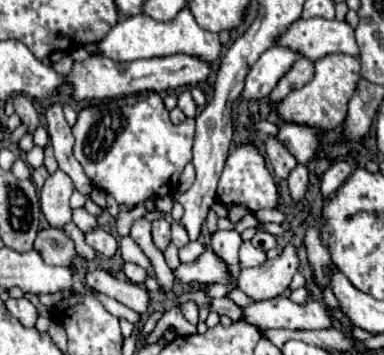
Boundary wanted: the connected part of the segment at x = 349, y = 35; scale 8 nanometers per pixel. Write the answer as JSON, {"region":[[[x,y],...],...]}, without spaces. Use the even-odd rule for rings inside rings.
{"region":[[[325,18],[297,20],[295,24],[289,26],[289,30],[279,38],[277,44],[293,48],[313,62],[333,52],[343,52],[355,58],[359,56],[355,28],[349,26],[345,20],[341,22]]]}

